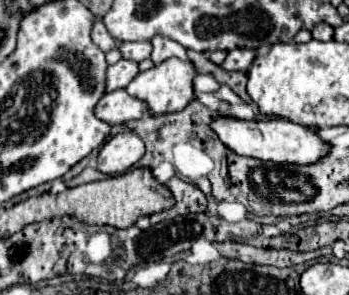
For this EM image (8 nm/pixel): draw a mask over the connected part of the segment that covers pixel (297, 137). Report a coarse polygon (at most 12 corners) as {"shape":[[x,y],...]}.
{"shape":[[215,119],[237,155],[311,165],[329,153],[317,127]]}

